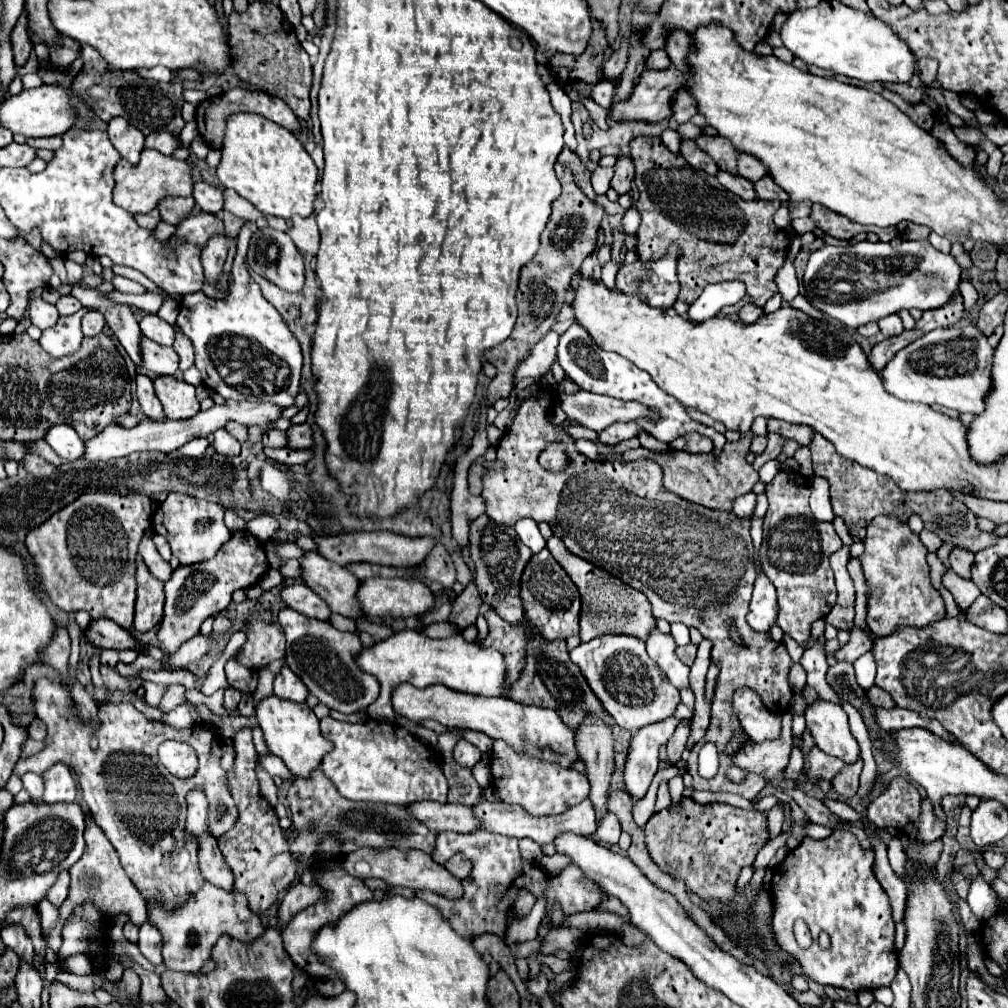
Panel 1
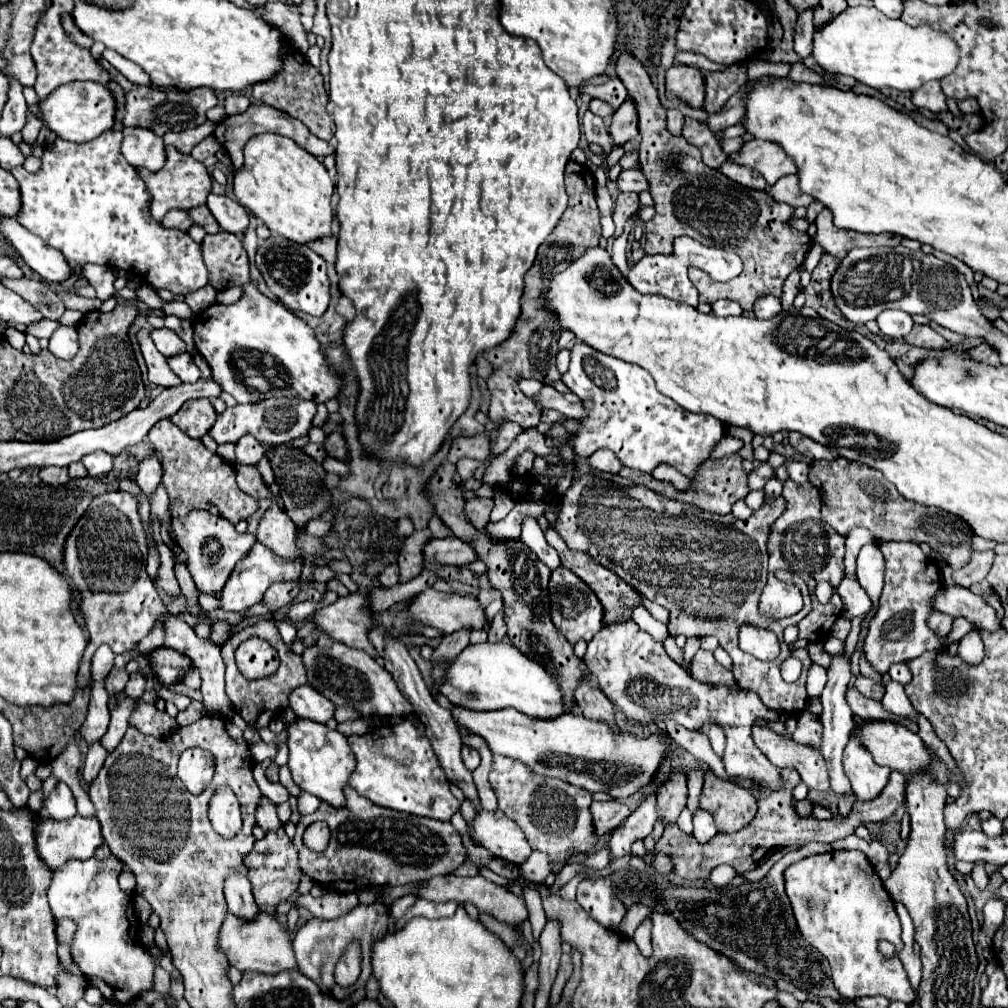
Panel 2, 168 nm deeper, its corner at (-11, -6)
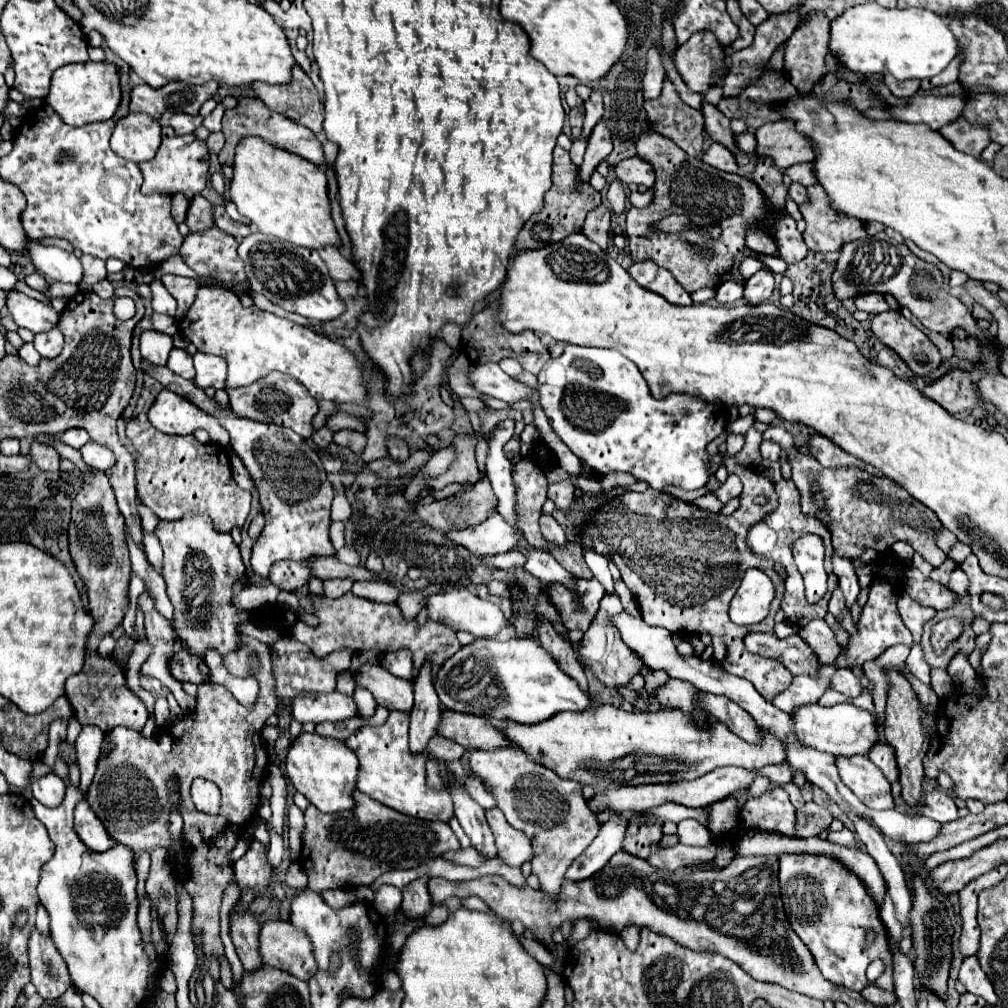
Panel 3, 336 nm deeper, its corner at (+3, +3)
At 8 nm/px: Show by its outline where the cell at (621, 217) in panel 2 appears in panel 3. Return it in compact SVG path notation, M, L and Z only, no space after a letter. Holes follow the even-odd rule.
M606 205L596 207L596 211L590 211L582 233L592 239L602 251L606 251L606 243L608 243L608 229L610 229L610 219L612 219L612 211Z

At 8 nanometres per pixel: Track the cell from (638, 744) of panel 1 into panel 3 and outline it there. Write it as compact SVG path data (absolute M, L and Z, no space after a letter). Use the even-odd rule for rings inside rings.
M620 821L604 823L592 845L584 851L584 855L580 855L580 859L576 859L576 863L572 863L566 879L582 881L590 879L596 871L600 871L610 861L610 857L620 851L620 839L624 839L624 831L626 823Z

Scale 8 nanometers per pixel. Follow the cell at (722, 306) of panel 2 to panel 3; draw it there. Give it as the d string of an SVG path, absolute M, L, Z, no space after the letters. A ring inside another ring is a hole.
M726 281L726 283L722 283L722 285L718 287L718 293L716 293L714 299L716 299L718 303L726 305L726 303L738 301L742 295L744 295L744 283L740 283L740 281Z

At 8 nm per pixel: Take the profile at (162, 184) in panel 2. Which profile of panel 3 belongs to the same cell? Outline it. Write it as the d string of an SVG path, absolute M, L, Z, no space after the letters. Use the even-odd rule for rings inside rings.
M172 127L162 129L162 143L158 153L152 161L140 163L140 171L144 175L142 191L148 193L184 193L190 199L198 195L208 181L208 167L210 167L210 153L206 149L206 141L198 139L194 133L190 135L176 135Z

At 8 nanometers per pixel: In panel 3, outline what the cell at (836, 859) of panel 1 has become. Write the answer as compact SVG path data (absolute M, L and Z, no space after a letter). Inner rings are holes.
M784 853L784 855L780 855L780 875L778 875L778 879L780 879L786 917L792 925L792 929L796 931L796 935L802 939L802 943L814 955L814 961L816 961L820 973L828 981L832 981L834 985L842 985L846 989L852 989L852 991L862 991L864 987L870 985L870 981L866 977L866 967L874 959L882 959L884 961L884 973L874 983L884 991L894 991L894 985L892 985L892 955L890 955L890 949L888 949L886 929L880 921L878 905L872 901L872 897L868 895L868 891L864 889L864 885L860 883L860 879L856 875L852 875L846 867L842 867L840 863L836 863L834 859L830 859L826 855L788 855L788 853ZM868 929L872 929L876 933L876 943L872 943L872 945L866 943L866 931Z

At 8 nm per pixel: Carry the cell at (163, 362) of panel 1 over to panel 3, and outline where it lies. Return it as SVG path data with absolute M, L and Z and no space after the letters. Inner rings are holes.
M172 349L166 367L168 367L172 373L184 377L184 379L190 379L190 381L192 381L192 379L196 377L194 365L192 365L192 357L190 357L184 349Z

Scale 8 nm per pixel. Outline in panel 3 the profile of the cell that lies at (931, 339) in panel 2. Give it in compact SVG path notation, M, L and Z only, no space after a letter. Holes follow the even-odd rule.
M884 311L874 315L868 325L868 331L872 331L872 335L880 343L890 347L916 377L928 377L942 363L936 345L920 329L916 329L900 311ZM916 353L926 353L930 357L930 363L916 363Z

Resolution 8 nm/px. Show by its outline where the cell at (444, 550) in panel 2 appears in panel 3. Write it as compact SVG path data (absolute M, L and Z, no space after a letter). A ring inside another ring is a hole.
M494 513L488 521L464 529L464 531L450 531L448 537L464 547L468 547L476 555L500 555L508 553L518 547L520 531L508 525L500 513Z

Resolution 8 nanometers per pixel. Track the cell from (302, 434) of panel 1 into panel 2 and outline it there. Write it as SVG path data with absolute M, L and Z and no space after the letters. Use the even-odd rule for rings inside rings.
M332 432L326 436L324 440L324 450L328 456L336 458L336 460L342 460L342 462L348 462L348 452L346 452L346 444L342 440L342 434L340 432Z

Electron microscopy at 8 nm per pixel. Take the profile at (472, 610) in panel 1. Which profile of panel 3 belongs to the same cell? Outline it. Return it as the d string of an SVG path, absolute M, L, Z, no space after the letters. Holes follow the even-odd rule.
M424 665L414 685L414 709L410 713L410 753L424 751L428 739L436 735L436 723L440 719L440 699L430 679L430 665Z

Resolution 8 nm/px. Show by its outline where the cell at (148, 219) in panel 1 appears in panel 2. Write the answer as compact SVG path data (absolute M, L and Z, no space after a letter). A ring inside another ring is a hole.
M174 210L174 212L168 212L162 220L162 226L164 228L178 228L178 230L188 230L192 224L190 224L190 218L186 216L186 210Z

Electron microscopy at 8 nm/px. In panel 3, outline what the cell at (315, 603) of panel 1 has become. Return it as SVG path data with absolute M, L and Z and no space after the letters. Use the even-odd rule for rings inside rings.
M346 593L338 599L330 597L312 597L316 615L320 619L318 627L310 627L303 621L296 621L290 629L290 635L298 639L300 643L306 643L312 653L324 657L334 649L348 647L352 651L366 651L366 649L378 649L378 651L400 651L408 649L412 653L412 681L418 677L420 669L426 661L432 665L432 681L436 681L438 669L444 665L446 659L450 659L462 645L456 639L456 631L450 627L444 627L436 621L426 621L420 625L416 619L406 621L402 617L402 611L396 603L376 603L364 597L354 597L352 593Z

